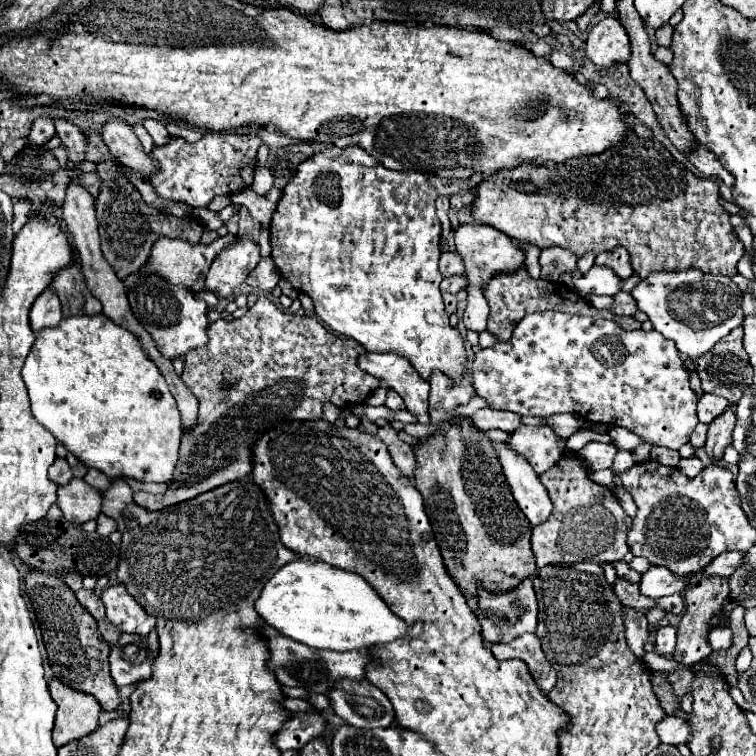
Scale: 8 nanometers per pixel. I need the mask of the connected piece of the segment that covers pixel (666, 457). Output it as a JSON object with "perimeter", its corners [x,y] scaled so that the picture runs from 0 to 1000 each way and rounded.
{"perimeter":[[[865,590],[861,594],[860,606],[886,618],[894,618],[901,607],[897,597],[873,590]]]}

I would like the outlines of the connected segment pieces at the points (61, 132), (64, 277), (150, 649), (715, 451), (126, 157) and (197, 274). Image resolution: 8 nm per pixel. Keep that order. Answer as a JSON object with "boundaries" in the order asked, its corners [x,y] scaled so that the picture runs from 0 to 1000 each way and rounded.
{"boundaries":[[[[74,157],[74,179],[79,184],[79,192],[87,197],[90,210],[98,218],[106,218],[114,213],[114,184],[106,176],[106,171],[85,157]]],[[[98,345],[93,353],[87,353],[85,358],[79,358],[69,377],[69,385],[77,388],[79,398],[82,398],[82,417],[93,419],[93,417],[132,417],[135,406],[132,398],[116,385],[111,369],[106,366],[106,351],[103,345]]],[[[201,835],[196,843],[164,837],[146,861],[146,890],[148,890],[151,903],[156,909],[161,909],[161,906],[180,906],[180,903],[196,898],[196,893],[201,893],[198,882],[201,882],[204,872],[209,869],[209,858],[212,858],[212,853],[209,853],[206,835]]],[[[966,538],[952,554],[947,554],[947,560],[937,562],[937,581],[931,594],[942,610],[955,610],[958,594],[968,583],[971,560],[974,560],[974,549],[971,549],[971,541]]],[[[146,157],[138,165],[135,184],[143,194],[143,200],[164,216],[164,221],[175,224],[177,229],[188,231],[190,237],[206,229],[206,221],[201,216],[201,208],[188,200],[188,192],[172,165],[167,165],[161,157]]],[[[299,311],[299,313],[286,316],[278,324],[267,324],[267,321],[254,324],[254,321],[243,319],[243,316],[241,319],[238,316],[212,316],[212,319],[206,319],[206,327],[201,327],[201,337],[198,337],[190,358],[209,361],[209,364],[214,364],[217,369],[222,369],[228,374],[243,374],[251,382],[259,382],[259,374],[265,374],[265,385],[270,385],[272,382],[272,374],[270,374],[272,372],[272,361],[275,361],[280,345],[286,343],[286,337],[302,321],[307,321],[307,316],[310,316],[310,311]]]]}

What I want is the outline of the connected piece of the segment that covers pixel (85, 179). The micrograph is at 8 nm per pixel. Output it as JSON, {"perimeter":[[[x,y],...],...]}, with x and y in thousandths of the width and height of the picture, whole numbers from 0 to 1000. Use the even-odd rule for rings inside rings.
{"perimeter":[[[111,229],[108,231],[108,242],[116,247],[116,253],[124,261],[130,261],[130,255],[132,255],[132,234],[127,229]]]}

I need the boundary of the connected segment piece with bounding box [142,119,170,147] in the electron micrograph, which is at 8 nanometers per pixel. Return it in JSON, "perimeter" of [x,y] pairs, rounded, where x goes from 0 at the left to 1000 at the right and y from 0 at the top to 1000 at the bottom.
{"perimeter":[[[190,157],[188,163],[193,168],[193,173],[201,179],[204,184],[204,194],[212,194],[212,192],[220,192],[225,187],[225,179],[220,173],[220,168],[212,163],[212,160],[204,160],[204,157]]]}

